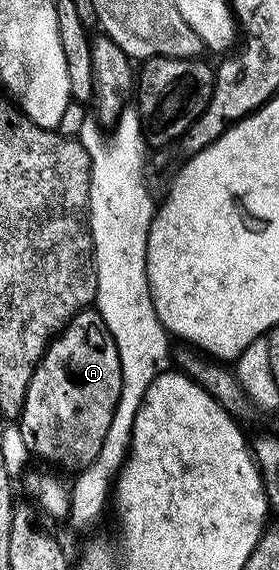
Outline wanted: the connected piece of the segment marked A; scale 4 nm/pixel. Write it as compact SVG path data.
M98 309L77 312L47 343L29 380L25 404L17 419L24 448L63 470L89 468L105 444L122 387L121 356L109 324Z

